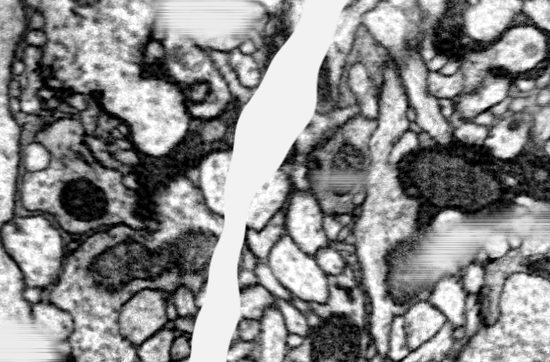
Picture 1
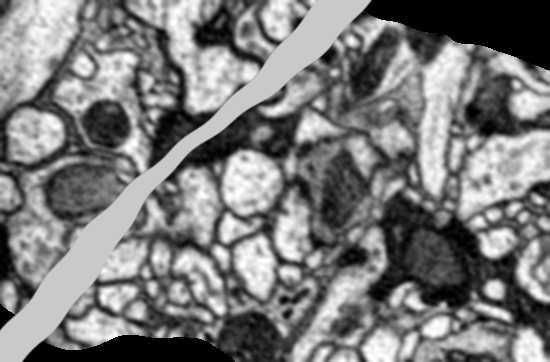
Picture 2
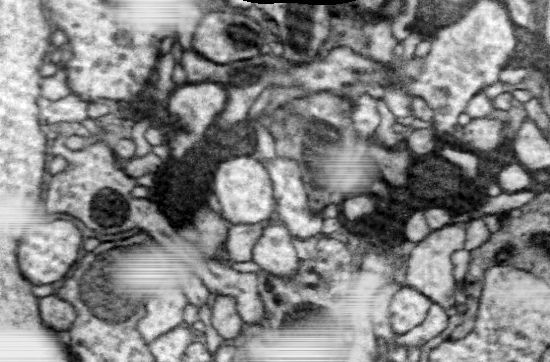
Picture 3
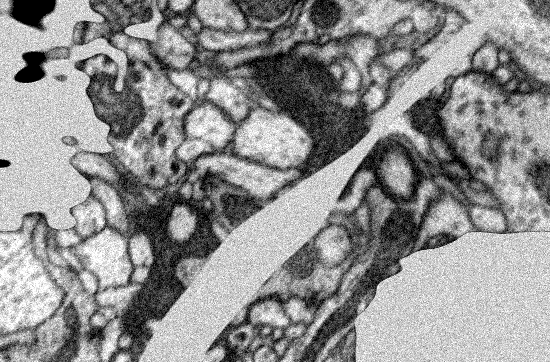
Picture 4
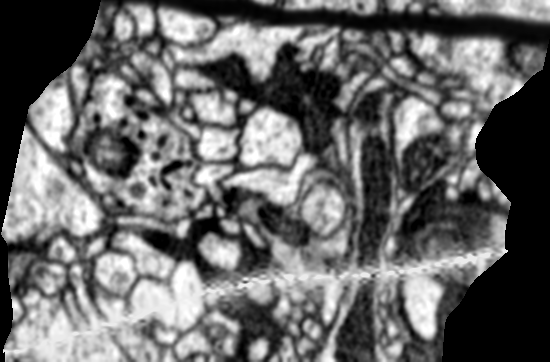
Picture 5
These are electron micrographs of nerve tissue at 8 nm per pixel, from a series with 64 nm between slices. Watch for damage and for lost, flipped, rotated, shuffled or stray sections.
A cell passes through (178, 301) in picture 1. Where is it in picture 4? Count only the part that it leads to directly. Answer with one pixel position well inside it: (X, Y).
(210, 40)

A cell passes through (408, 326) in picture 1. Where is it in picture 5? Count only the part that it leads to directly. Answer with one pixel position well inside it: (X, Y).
(115, 273)

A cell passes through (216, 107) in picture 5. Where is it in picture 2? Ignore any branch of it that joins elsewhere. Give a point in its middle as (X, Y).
(231, 227)

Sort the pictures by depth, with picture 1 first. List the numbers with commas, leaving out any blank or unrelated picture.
1, 2, 3, 4, 5

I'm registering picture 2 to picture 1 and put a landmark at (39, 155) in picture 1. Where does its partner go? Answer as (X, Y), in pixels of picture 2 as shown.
(85, 65)

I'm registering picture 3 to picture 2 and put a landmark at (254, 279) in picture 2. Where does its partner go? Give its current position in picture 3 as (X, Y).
(286, 274)

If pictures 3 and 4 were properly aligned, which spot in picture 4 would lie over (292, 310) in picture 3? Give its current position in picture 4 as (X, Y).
(141, 108)

